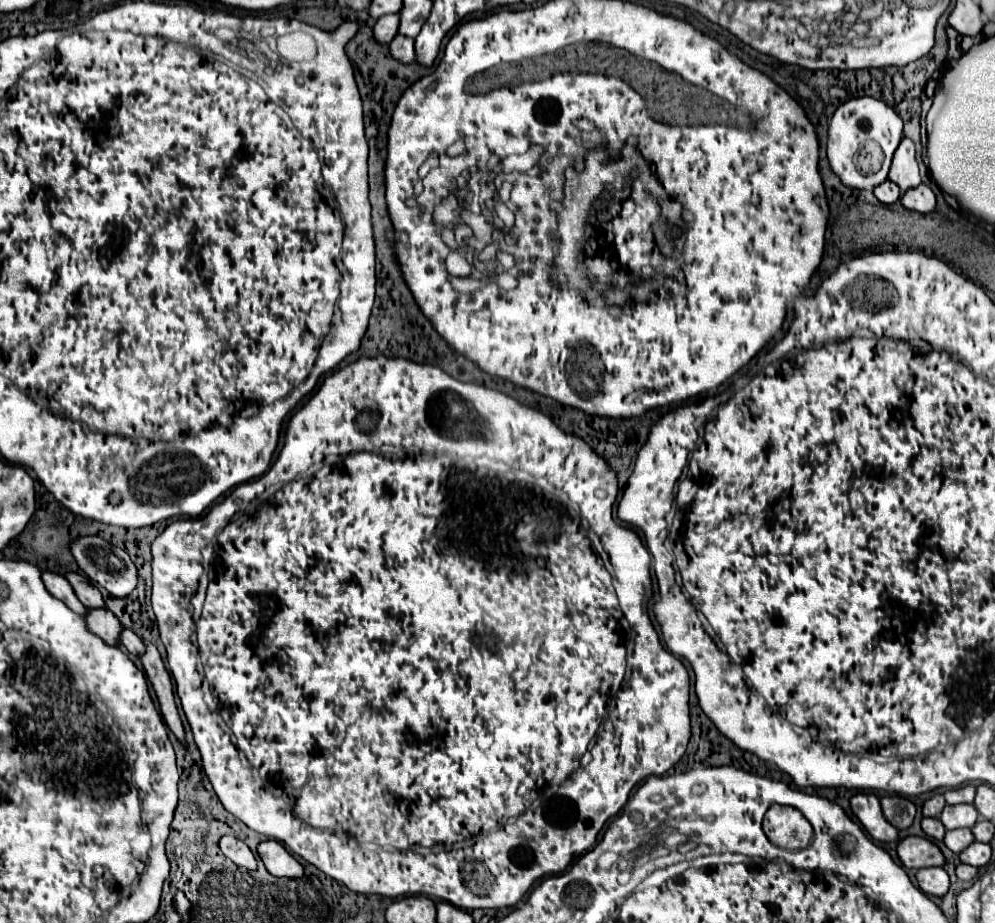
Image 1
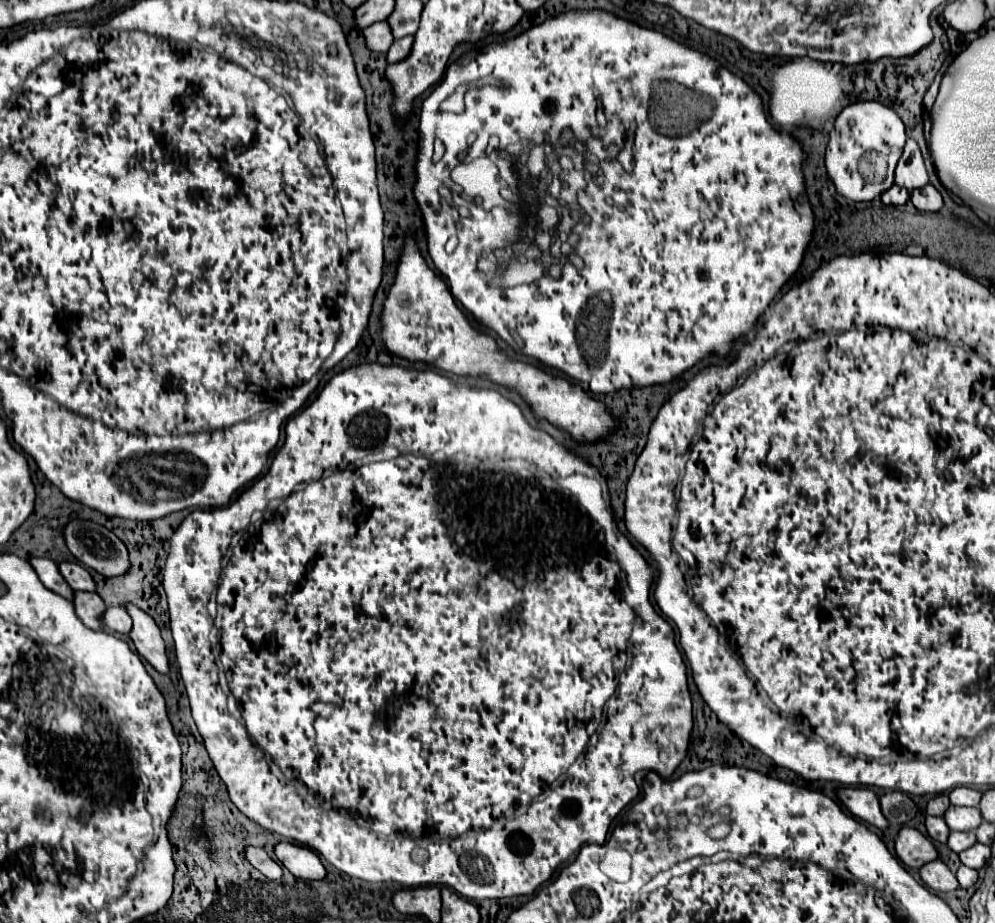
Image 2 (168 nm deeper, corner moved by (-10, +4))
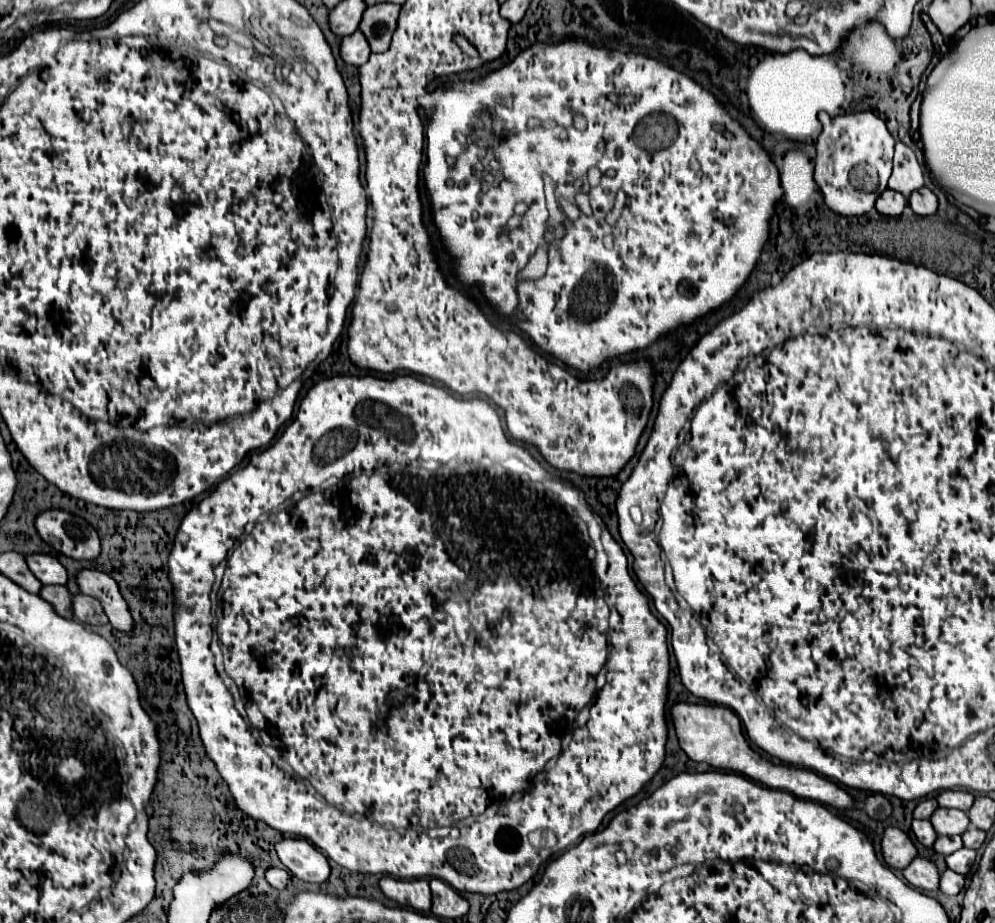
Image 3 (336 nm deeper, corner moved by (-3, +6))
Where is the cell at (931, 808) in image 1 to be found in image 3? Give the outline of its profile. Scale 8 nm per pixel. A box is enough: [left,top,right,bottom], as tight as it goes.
[914,798,938,818]

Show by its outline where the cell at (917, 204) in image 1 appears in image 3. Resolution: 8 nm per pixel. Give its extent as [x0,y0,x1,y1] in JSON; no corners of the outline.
[908,188,938,216]

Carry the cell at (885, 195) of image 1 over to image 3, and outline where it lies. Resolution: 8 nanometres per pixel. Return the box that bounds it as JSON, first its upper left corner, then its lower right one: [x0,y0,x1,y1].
[876,190,906,216]

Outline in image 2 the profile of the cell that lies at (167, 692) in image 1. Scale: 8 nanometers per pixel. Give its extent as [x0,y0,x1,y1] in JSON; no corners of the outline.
[125,604,169,674]

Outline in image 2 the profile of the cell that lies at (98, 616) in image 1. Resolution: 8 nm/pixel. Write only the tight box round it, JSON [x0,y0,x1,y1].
[73,592,103,630]

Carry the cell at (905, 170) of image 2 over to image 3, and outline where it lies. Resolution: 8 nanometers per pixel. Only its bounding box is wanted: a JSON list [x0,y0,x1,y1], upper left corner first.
[888,142,924,196]

